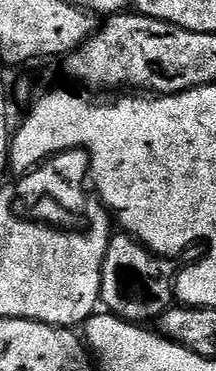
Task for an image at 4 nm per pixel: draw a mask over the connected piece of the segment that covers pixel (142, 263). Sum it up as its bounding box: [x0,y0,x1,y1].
[101,233,178,324]

